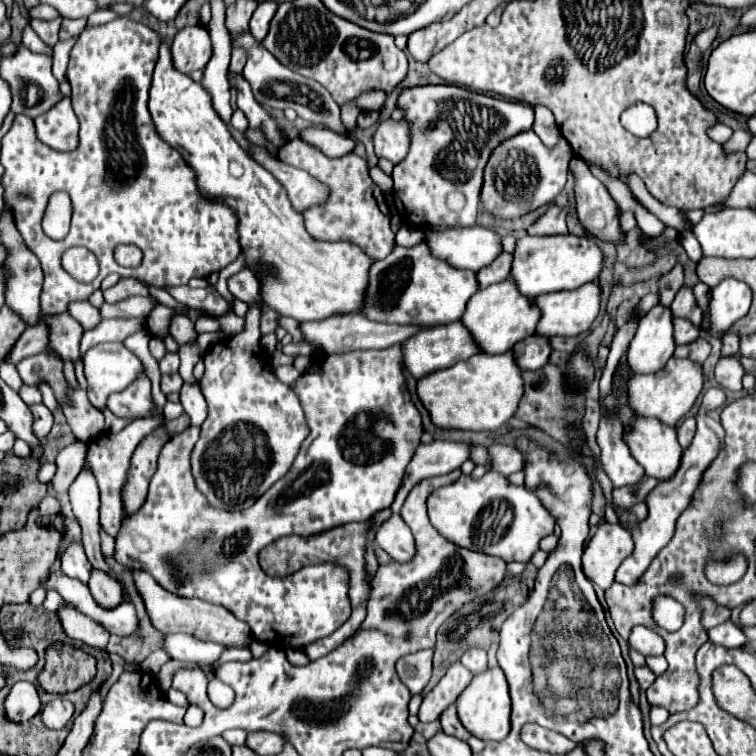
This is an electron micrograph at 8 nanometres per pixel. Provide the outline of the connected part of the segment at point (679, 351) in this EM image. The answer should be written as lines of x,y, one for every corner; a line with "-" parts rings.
700,336
696,342
692,344
686,344
686,346
676,346
676,352
674,356
678,358
690,358
690,360
696,360
696,362
704,362
708,356
710,356
710,342

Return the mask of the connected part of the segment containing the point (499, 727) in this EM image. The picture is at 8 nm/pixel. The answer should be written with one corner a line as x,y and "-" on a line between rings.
488,668
486,672
474,676
470,686
456,700
458,718
464,728
480,740
504,740
510,732
510,696
508,682
500,668

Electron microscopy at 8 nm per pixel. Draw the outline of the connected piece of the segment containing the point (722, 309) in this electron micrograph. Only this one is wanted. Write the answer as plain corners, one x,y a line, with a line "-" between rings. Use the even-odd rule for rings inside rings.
724,278
716,288
712,288
710,300
712,328
708,334
722,338
724,332
748,312
750,304
752,304
750,286
736,278

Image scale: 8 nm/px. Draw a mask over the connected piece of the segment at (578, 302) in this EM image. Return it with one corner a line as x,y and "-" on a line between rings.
590,282
586,286
580,286
578,290
570,292
552,292
552,294
542,294
536,298
538,306
542,306
542,322
538,322
536,334
542,336
578,336
586,330
590,330
592,322
596,320
600,312
600,302
602,302
602,288
596,282

